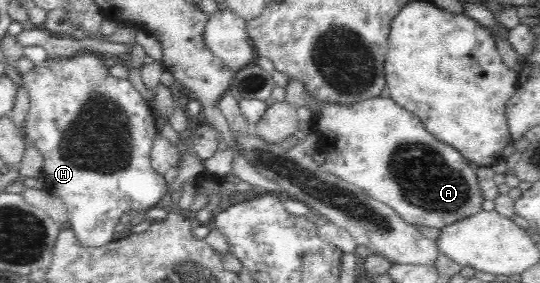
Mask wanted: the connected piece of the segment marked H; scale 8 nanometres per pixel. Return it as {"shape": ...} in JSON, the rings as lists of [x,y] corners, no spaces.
{"shape":[[[81,52],[70,59],[35,64],[33,70],[22,76],[22,87],[29,94],[30,109],[26,117],[24,134],[34,140],[43,156],[42,188],[65,203],[69,214],[66,225],[75,233],[81,247],[101,247],[117,237],[115,227],[132,210],[144,214],[155,208],[165,194],[178,197],[182,185],[173,192],[151,164],[150,148],[160,124],[137,89],[127,79],[107,73],[103,58],[97,54]]]}

